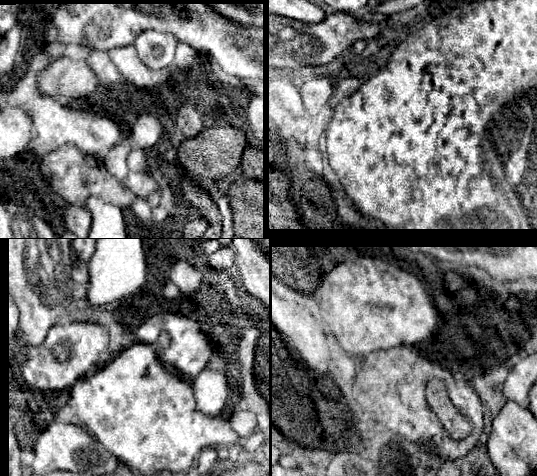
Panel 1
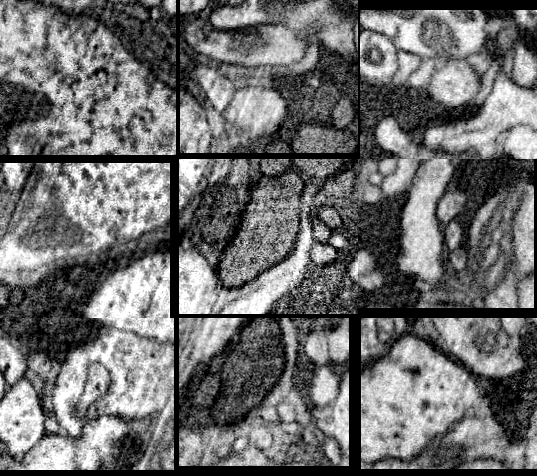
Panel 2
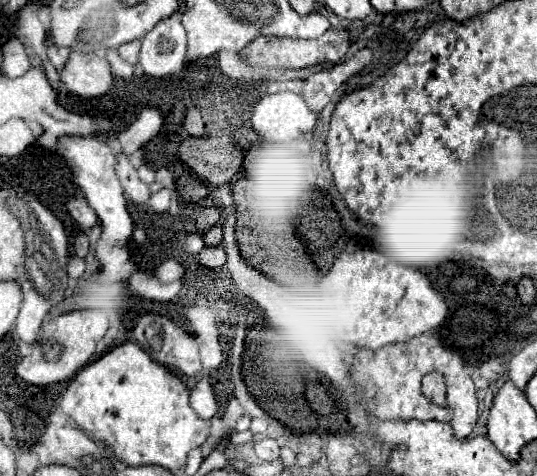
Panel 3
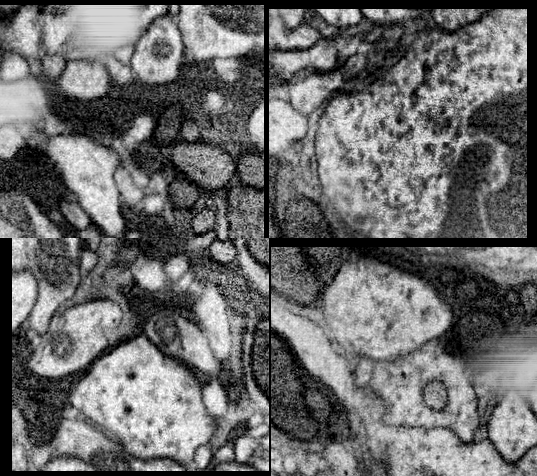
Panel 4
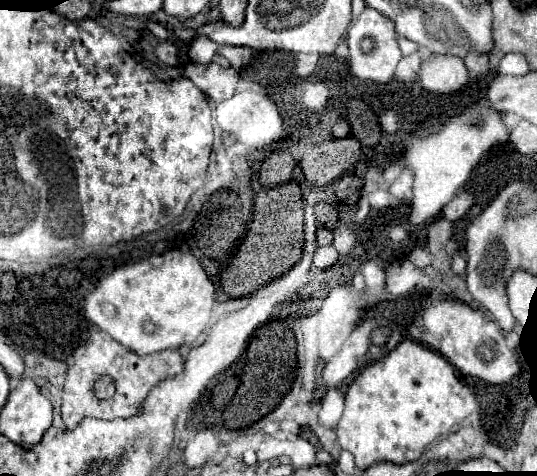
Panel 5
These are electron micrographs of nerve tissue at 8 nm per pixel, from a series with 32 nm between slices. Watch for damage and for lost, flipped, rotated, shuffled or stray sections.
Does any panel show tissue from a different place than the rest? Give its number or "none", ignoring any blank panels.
none

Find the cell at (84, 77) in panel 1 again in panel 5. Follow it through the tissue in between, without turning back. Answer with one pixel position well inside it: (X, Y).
(440, 74)

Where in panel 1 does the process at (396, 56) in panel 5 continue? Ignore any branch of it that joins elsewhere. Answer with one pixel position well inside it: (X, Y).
(154, 51)

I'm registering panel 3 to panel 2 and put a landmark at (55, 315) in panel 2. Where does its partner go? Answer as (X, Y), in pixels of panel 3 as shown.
(471, 311)

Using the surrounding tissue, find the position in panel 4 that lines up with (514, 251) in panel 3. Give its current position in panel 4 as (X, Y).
(516, 260)

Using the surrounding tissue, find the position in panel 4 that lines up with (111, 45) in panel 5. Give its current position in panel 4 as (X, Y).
(414, 54)

